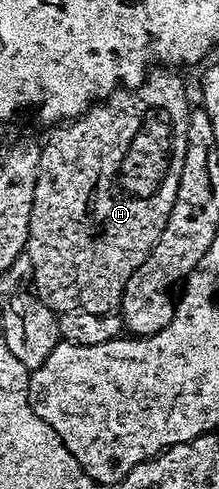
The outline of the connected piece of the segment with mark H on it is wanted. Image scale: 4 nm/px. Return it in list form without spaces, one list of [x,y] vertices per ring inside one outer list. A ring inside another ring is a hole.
[[[150,73],[136,88],[118,88],[109,95],[104,104],[94,105],[85,111],[80,118],[62,125],[49,138],[49,143],[41,146],[41,159],[37,169],[37,183],[35,184],[35,200],[31,204],[31,224],[29,225],[29,239],[25,245],[29,266],[33,269],[32,289],[37,299],[54,314],[60,316],[67,312],[95,312],[96,314],[111,314],[120,307],[123,288],[127,280],[147,260],[151,248],[161,235],[161,229],[167,224],[167,216],[171,216],[171,208],[175,204],[175,192],[179,192],[179,176],[183,172],[183,160],[187,152],[187,124],[191,113],[191,105],[185,99],[185,86],[176,78],[176,73]],[[103,138],[129,138],[129,144],[123,150],[123,172],[113,176],[111,180],[103,180]]]

